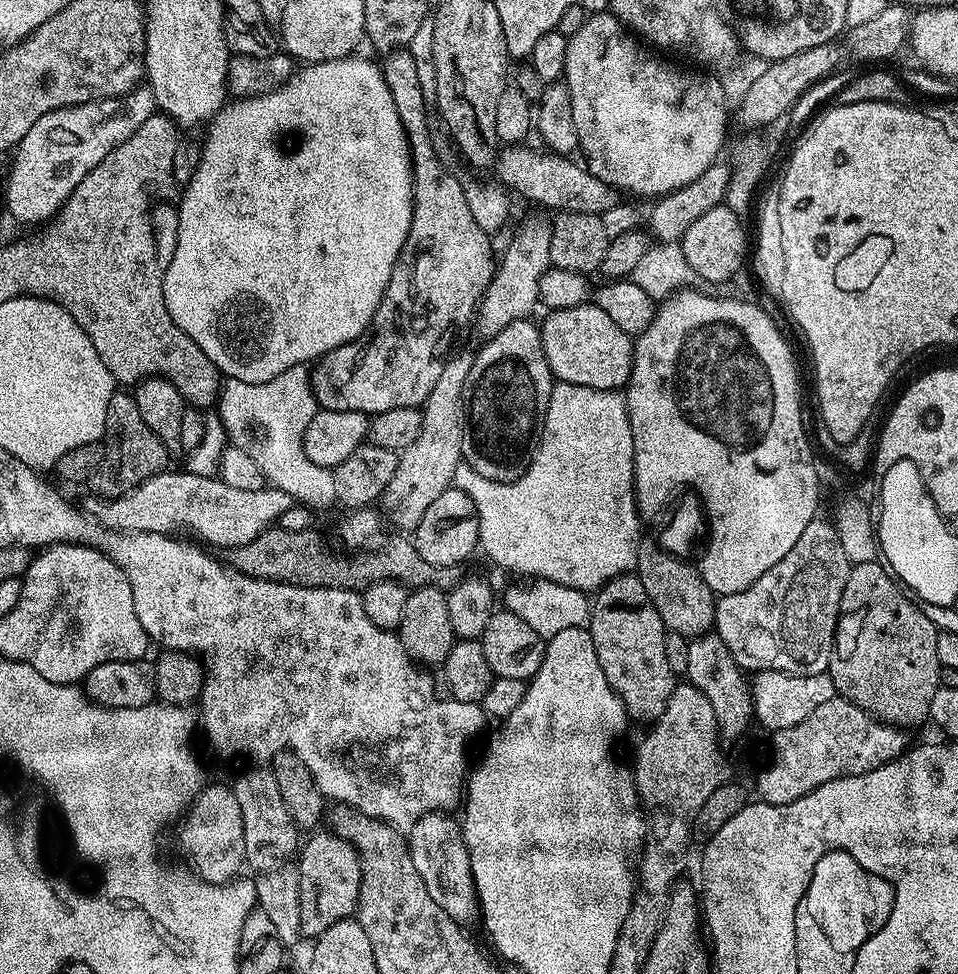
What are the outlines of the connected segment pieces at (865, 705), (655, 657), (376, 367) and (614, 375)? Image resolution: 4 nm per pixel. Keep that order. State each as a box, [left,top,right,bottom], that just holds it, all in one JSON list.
[[827,561,942,730],[586,574,678,722],[311,50,498,414],[539,302,633,392]]

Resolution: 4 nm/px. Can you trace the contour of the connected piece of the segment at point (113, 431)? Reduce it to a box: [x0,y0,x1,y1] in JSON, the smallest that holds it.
[90,390,170,498]

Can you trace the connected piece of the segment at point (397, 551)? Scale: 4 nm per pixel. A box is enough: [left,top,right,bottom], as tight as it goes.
[226,526,462,590]

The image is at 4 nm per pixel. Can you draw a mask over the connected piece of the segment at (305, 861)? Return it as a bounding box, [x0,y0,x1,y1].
[298,830,362,938]

